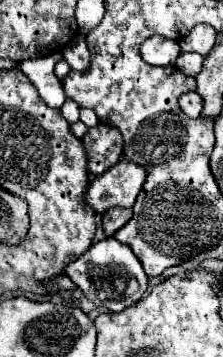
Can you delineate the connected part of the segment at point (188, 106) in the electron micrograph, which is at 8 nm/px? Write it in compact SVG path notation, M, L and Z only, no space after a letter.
M191 91L191 93L181 95L179 105L181 105L181 109L185 111L185 115L189 115L191 119L197 119L197 117L201 115L201 105L203 105L203 101L201 101L201 95L197 95L197 91Z

